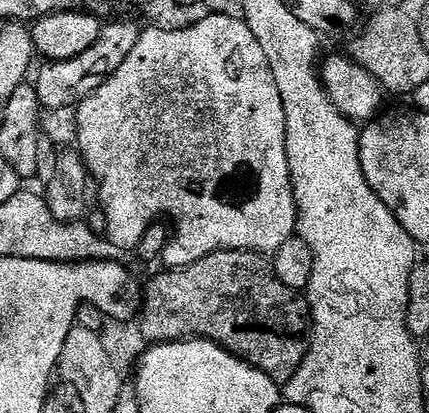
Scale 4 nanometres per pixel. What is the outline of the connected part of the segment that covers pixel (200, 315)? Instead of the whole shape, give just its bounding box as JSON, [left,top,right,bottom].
[139,251,313,385]

